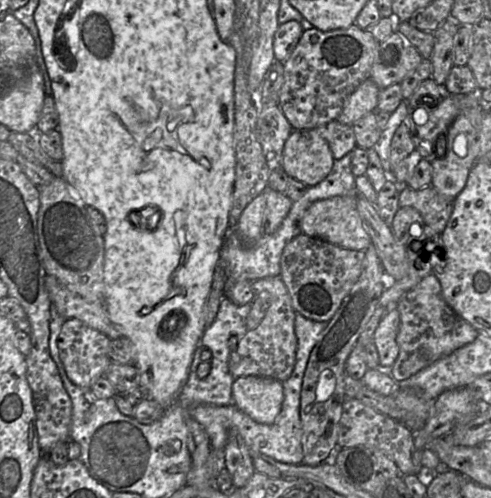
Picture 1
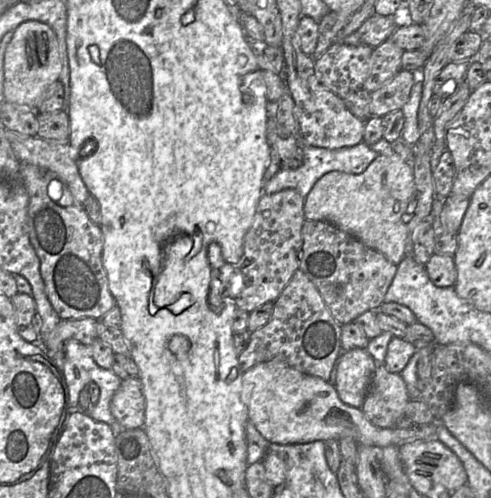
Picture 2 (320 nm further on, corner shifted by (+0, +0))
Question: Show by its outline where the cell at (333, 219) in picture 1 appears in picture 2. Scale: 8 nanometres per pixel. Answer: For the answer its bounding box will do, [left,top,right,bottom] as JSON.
[304,152,413,265]

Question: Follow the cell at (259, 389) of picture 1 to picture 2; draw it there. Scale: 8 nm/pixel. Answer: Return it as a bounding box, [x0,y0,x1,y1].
[241,359,437,447]

